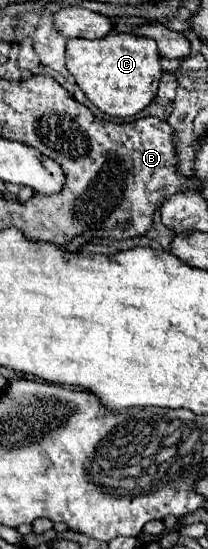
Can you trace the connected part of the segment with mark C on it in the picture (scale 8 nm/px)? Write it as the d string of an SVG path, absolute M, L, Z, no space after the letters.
M114 31L102 39L68 39L66 67L86 97L110 117L130 117L150 105L162 77L156 41Z

